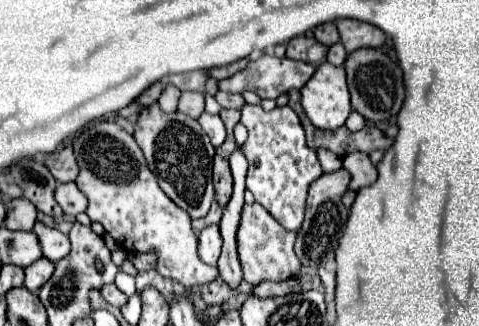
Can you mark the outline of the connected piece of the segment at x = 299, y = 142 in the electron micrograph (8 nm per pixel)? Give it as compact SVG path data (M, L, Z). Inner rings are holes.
M245 104L241 108L241 124L249 130L249 138L241 146L249 162L247 190L251 190L255 202L259 202L283 228L299 230L307 188L317 176L321 176L321 166L315 150L305 142L305 130L299 116L289 106L265 112L261 106Z

